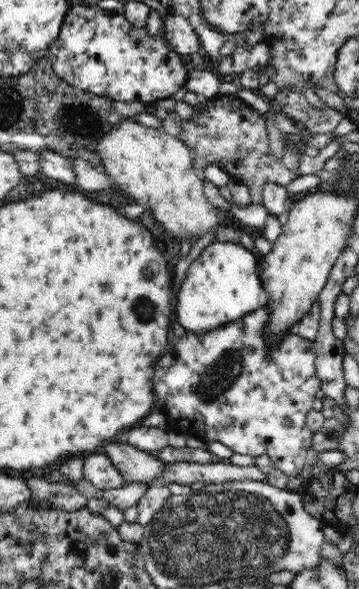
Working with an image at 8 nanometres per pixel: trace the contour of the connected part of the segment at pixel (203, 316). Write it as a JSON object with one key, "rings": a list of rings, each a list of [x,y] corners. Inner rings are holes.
{"rings":[[[214,240],[206,246],[190,264],[179,288],[175,299],[176,320],[186,333],[191,334],[206,334],[222,328],[269,302],[253,253],[231,242]]]}

